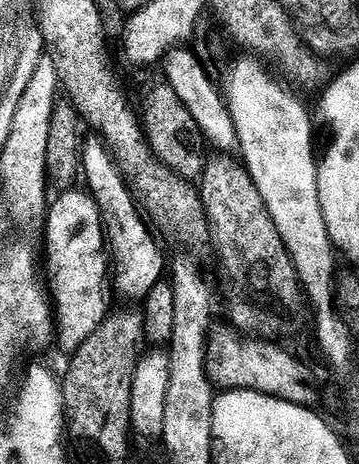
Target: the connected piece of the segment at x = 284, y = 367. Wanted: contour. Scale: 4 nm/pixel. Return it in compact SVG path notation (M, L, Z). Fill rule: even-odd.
M230 325L211 328L207 345L209 376L220 392L256 391L293 405L318 408L323 399L323 383L319 375L307 363L287 352L286 346L269 343L265 339L244 337Z

